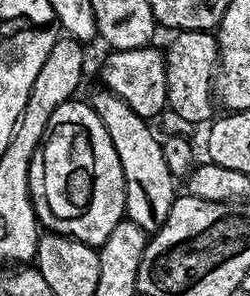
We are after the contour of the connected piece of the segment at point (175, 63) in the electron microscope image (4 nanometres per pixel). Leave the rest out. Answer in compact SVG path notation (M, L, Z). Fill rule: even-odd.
M178 29L173 35L175 36L170 40L169 47L164 47L163 50L168 109L173 109L185 122L208 123L214 117L215 75L219 69L216 37L208 30L187 29Z

